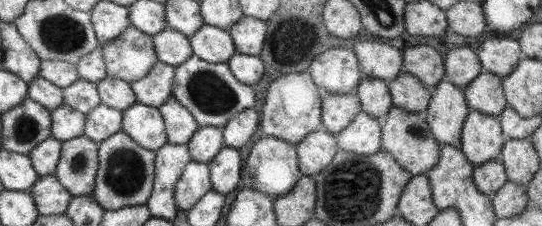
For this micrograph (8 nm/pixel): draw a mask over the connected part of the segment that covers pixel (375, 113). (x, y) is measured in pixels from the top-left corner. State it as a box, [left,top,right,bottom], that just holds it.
[356,75,395,125]

